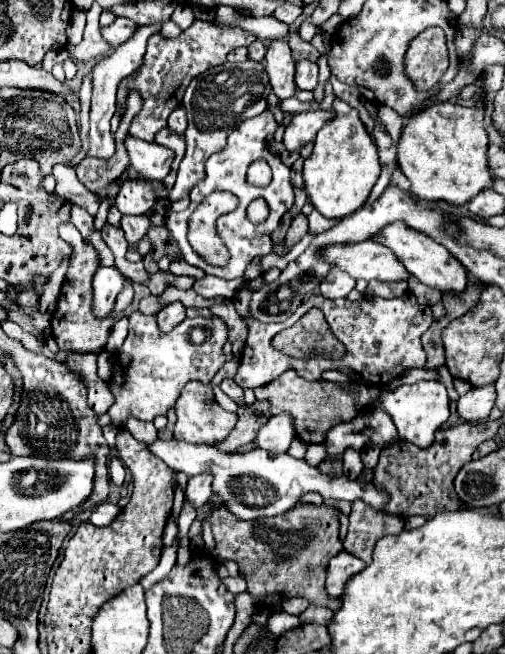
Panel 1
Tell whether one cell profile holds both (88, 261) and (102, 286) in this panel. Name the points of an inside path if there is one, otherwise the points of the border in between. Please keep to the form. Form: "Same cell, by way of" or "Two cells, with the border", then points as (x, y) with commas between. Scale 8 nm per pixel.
Two cells, with the border (100, 266), (92, 279), (93, 308), (94, 315), (97, 318), (106, 318), (112, 312), (118, 294), (125, 287), (132, 286)

